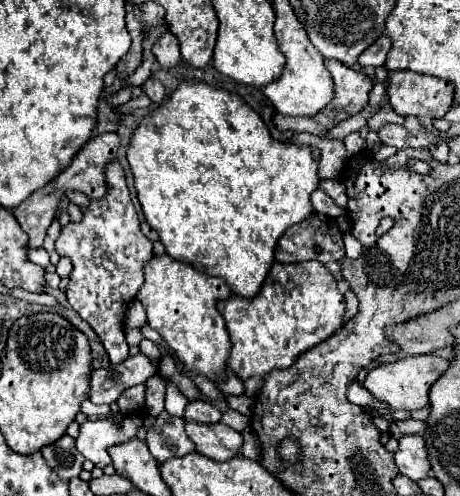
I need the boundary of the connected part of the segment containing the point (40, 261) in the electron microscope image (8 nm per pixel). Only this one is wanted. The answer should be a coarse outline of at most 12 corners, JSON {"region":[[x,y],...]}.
{"region":[[32,248],[28,252],[34,264],[50,264],[50,256],[44,248]]}

